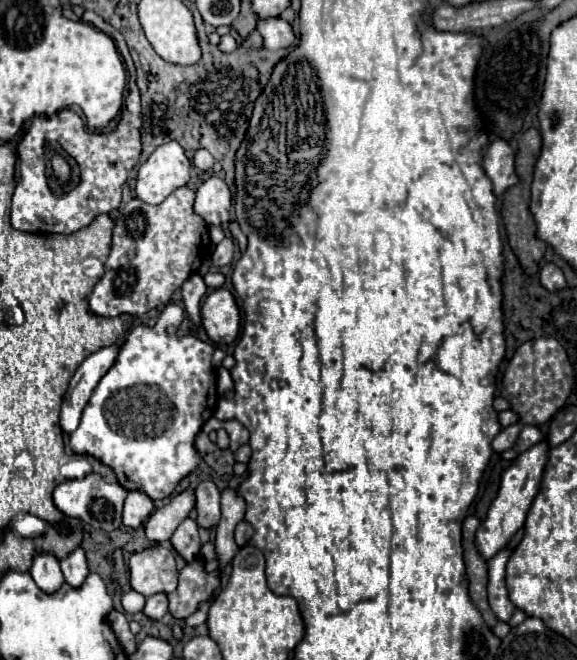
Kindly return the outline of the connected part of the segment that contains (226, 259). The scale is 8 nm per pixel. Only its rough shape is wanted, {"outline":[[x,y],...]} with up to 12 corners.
{"outline":[[225,238],[217,244],[213,256],[213,266],[231,264],[233,260],[233,240]]}

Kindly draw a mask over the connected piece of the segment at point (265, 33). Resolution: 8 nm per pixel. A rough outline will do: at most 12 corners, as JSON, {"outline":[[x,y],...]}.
{"outline":[[279,16],[259,18],[257,32],[267,50],[287,48],[295,38]]}

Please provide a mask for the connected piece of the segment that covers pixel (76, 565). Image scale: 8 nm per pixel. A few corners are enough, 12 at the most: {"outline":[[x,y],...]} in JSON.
{"outline":[[83,548],[61,560],[65,582],[81,586],[89,574]]}

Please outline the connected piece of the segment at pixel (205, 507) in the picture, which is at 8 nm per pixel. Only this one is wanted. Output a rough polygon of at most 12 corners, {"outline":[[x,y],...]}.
{"outline":[[211,480],[195,488],[197,524],[213,528],[221,520],[219,490]]}

